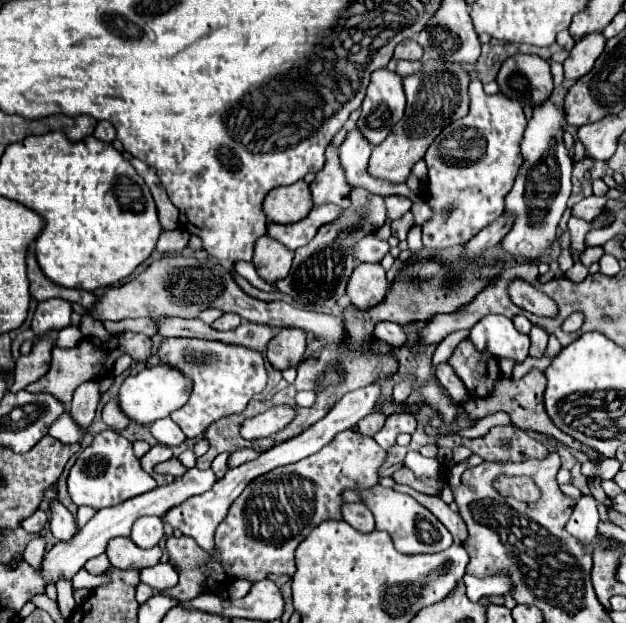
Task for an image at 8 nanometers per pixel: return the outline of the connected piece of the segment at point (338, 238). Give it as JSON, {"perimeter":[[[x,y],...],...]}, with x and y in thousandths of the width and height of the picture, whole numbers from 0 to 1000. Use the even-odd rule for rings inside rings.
{"perimeter":[[[565,303],[559,323],[559,332],[546,335],[546,345],[543,352],[537,352],[537,358],[511,364],[511,371],[492,393],[470,403],[470,422],[463,429],[463,438],[454,448],[441,451],[444,467],[463,474],[476,490],[534,493],[540,480],[550,474],[553,454],[569,429],[569,413],[562,409],[569,384],[575,384],[575,377],[601,374],[617,358],[613,316],[594,313],[585,303]]]}

